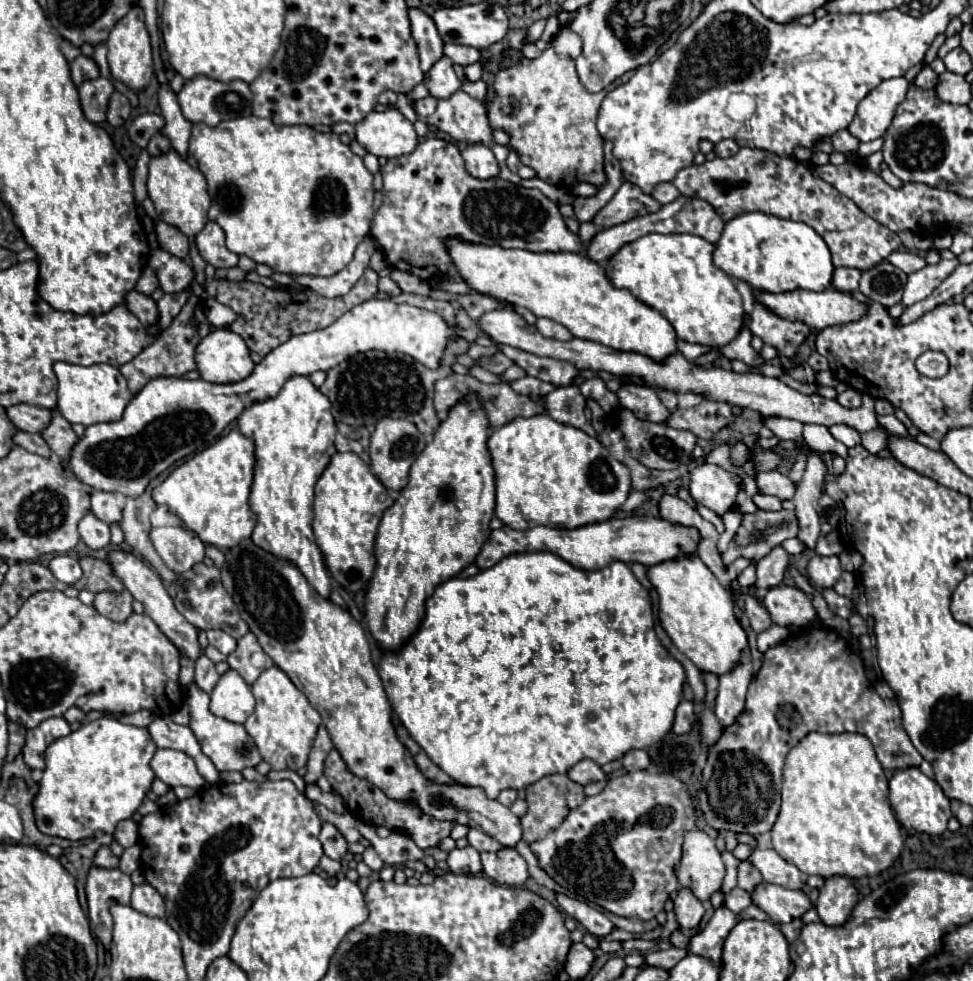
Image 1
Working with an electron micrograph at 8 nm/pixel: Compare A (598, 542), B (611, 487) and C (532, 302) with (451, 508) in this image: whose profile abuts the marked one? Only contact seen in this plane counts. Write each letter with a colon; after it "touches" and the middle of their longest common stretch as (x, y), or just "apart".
A: touches (482, 547)
B: touches (493, 469)
C: apart

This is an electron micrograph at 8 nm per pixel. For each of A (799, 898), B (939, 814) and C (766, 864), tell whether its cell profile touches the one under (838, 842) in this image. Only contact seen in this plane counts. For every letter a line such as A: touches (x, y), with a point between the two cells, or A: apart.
A: apart
B: touches (891, 806)
C: touches (786, 860)

